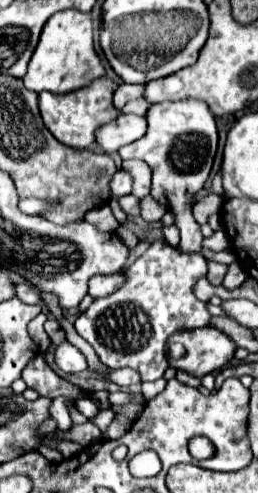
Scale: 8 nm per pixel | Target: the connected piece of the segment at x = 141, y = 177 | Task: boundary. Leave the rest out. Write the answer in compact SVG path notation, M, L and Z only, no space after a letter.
M123 161L123 169L133 175L133 195L147 197L151 193L151 169L143 161Z

